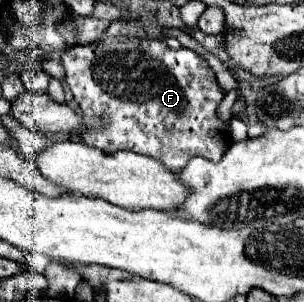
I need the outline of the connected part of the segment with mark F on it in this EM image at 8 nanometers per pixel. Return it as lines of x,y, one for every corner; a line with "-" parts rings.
104,38
96,44
92,42
86,46
68,48
60,54
60,62
66,70
66,82
84,112
84,122
92,122
96,116
110,118
110,128
82,134
80,140
90,146
96,146
108,154
130,150
160,160
172,172
180,172
188,156
204,156
216,162
230,144
230,130
216,118
216,106
224,94
218,88
212,68
190,48
172,50
166,42
160,40

